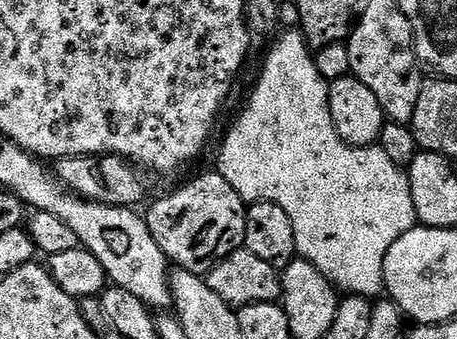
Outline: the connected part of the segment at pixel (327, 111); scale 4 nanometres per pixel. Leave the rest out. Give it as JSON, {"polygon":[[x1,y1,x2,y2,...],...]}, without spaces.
{"polygon":[[289,27,285,34,274,43,269,49,269,54,265,57,265,70,257,77,257,86,253,89,253,94,249,97,249,102,245,105,245,110,237,117,237,122,229,129,229,134,225,137,225,142,221,145,221,150,217,153,217,165,215,165,216,172,223,175,223,179,227,179,227,183,231,183,231,187,235,187,235,191,239,191,239,195,244,199,246,203,252,203,254,201,270,201,271,203,279,203,279,207,283,207,283,211,287,211,287,216,291,218,291,227,295,227,295,243,297,244,297,251,300,260,309,261,317,270,324,275,326,279,332,283,342,294,348,295,351,293,358,293,361,297,367,297,370,299,376,298,378,294,382,292,385,284,385,276,383,275,383,263,387,259,387,251,391,251,391,247,395,244,395,239,399,239,403,235,407,235,407,231,411,231,418,224,417,212,415,211,415,203,411,199,411,183,409,182,408,172,402,166,391,163,391,158,387,156,387,151,383,151,379,147,370,147,367,145,349,145,339,135,339,131,335,131,335,123,331,119,331,107,329,106,329,82,323,79,323,75,319,75,319,67,317,66,314,54,309,48,309,44,305,42,305,36,300,31,300,28]]}

